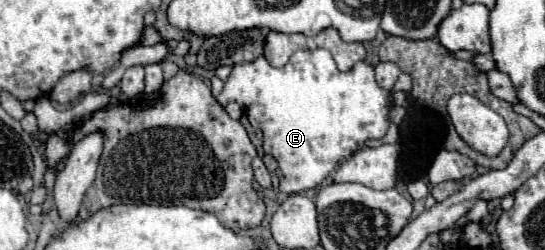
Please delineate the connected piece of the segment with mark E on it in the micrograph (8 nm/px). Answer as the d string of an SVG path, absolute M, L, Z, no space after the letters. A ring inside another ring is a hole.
M325 48L299 50L281 68L273 68L263 56L249 64L235 66L225 80L223 92L217 96L217 100L221 106L239 102L251 126L263 130L263 150L277 160L283 172L279 190L285 194L297 194L319 186L337 168L337 164L349 158L367 140L383 138L391 124L391 102L387 100L387 92L375 82L373 66L369 66L367 62L357 62L349 72L341 72L337 70L331 52Z

